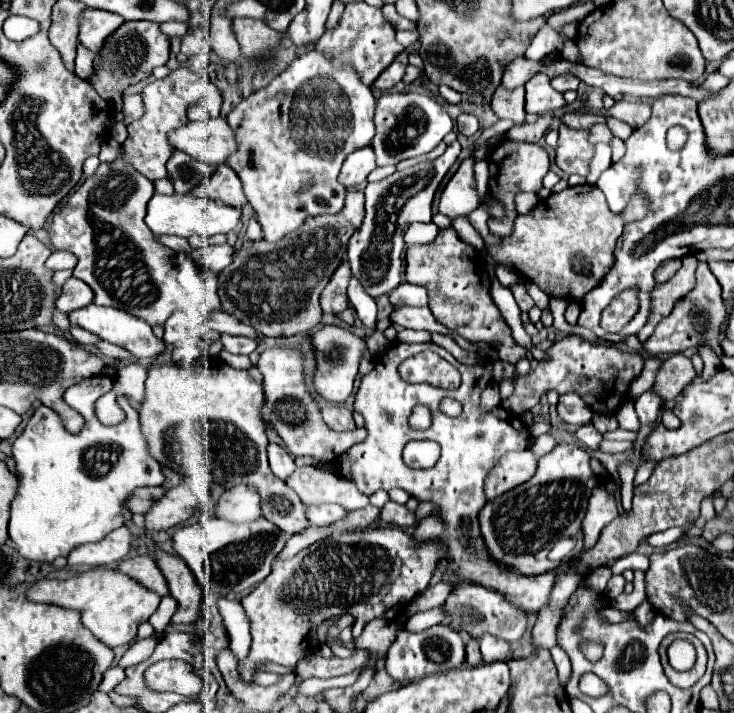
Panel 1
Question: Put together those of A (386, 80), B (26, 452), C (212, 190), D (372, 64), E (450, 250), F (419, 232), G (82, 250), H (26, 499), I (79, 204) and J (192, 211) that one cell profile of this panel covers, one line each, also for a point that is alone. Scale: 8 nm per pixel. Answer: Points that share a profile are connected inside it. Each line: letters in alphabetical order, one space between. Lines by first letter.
A
B H
C
D
E
F
G I
J

